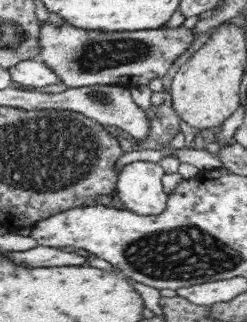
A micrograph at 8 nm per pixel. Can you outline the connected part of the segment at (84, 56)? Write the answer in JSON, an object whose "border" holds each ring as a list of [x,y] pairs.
{"border":[[[60,16],[59,22],[47,19],[38,24],[38,48],[36,59],[47,66],[68,87],[84,87],[94,84],[118,84],[130,89],[148,83],[151,78],[161,78],[173,60],[186,52],[192,43],[192,30],[171,29],[163,26],[151,30],[107,31],[107,29],[83,29]]]}

